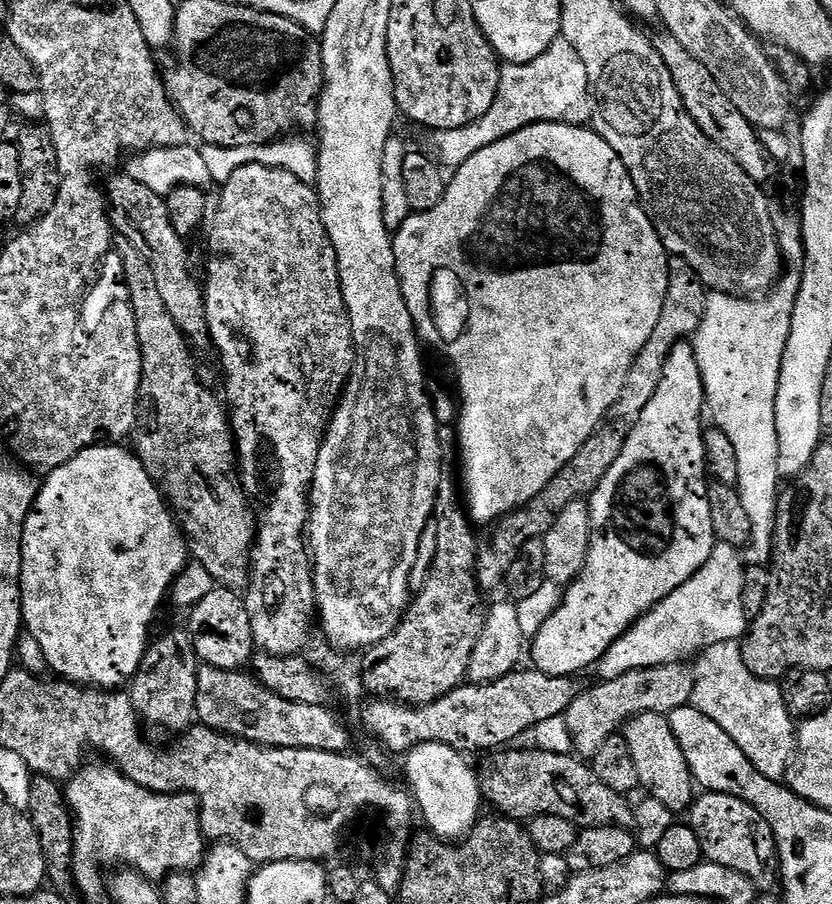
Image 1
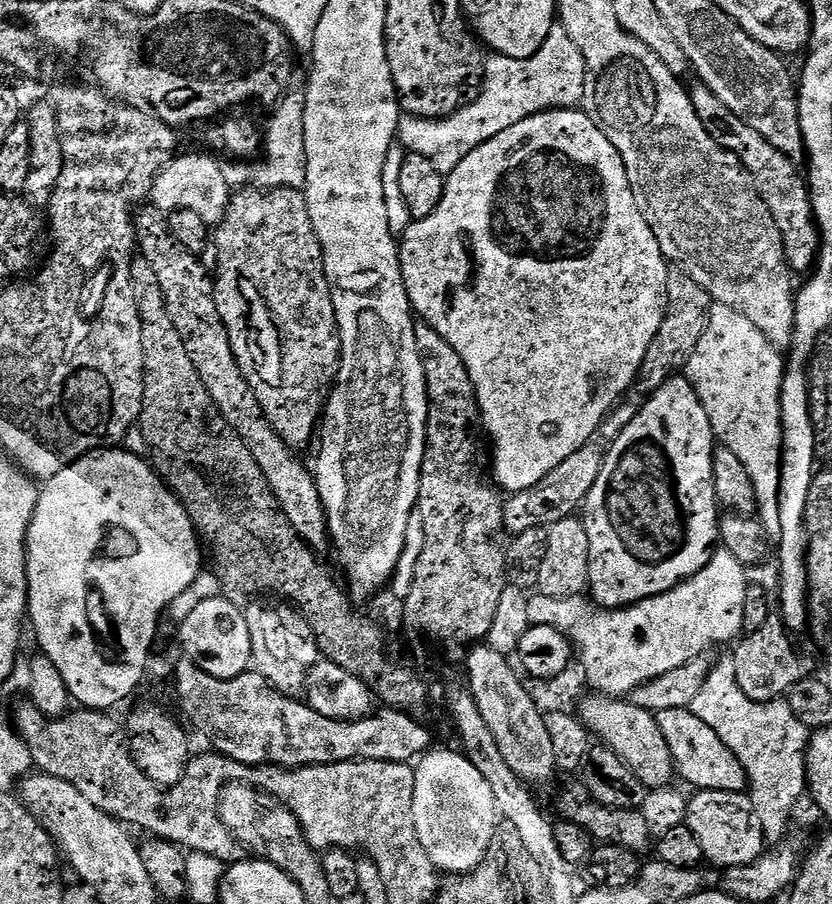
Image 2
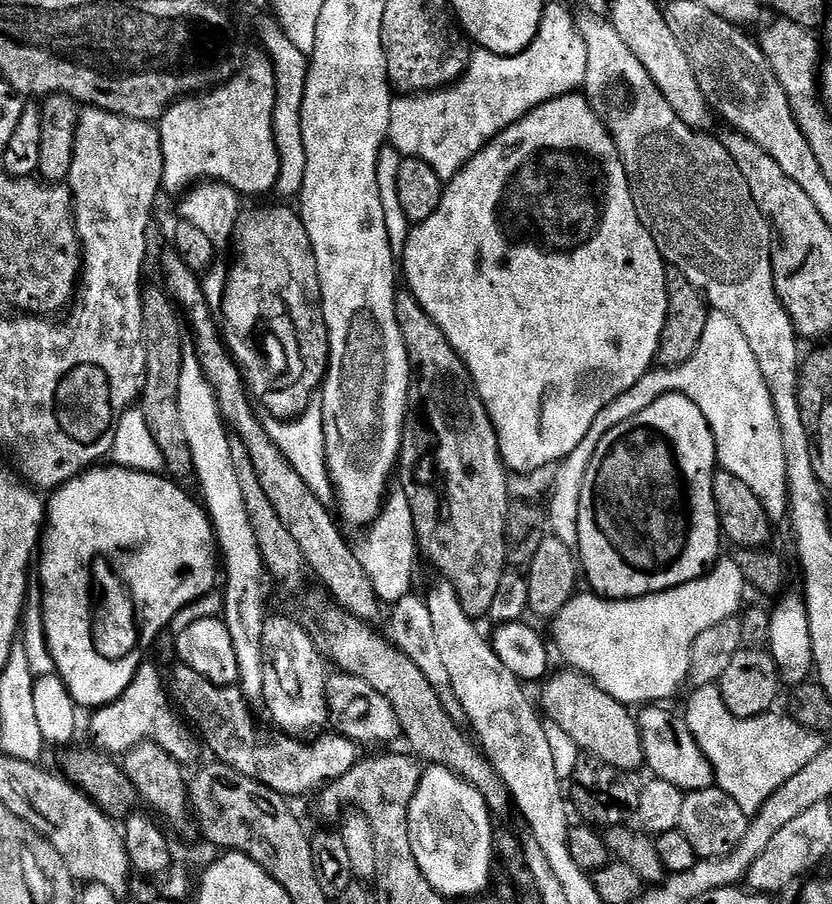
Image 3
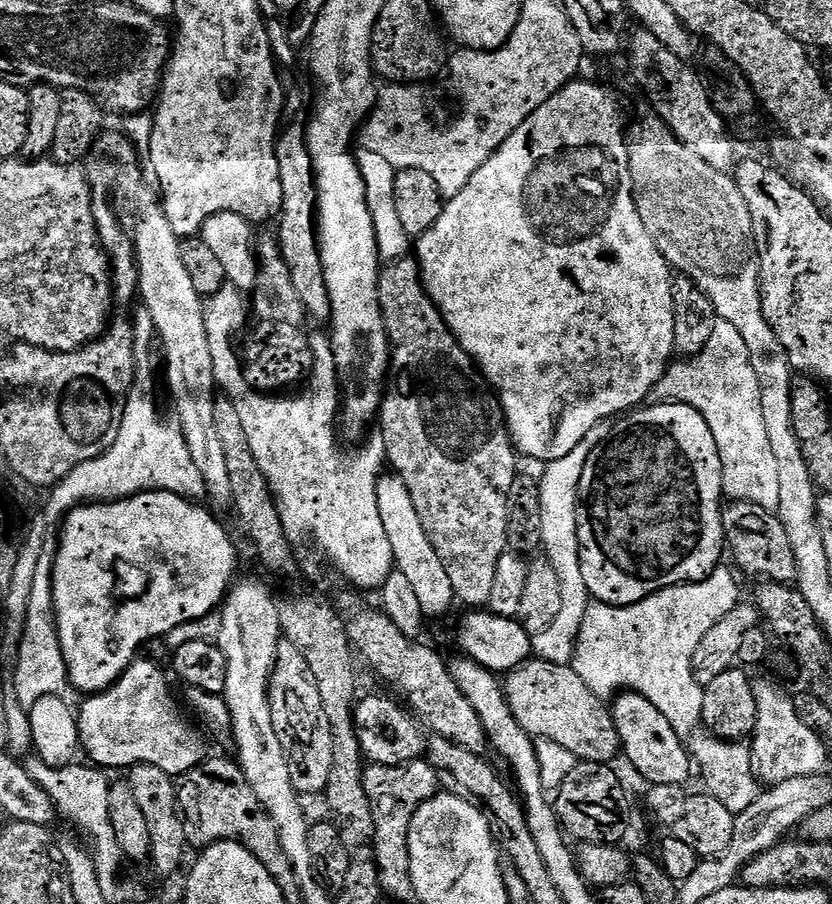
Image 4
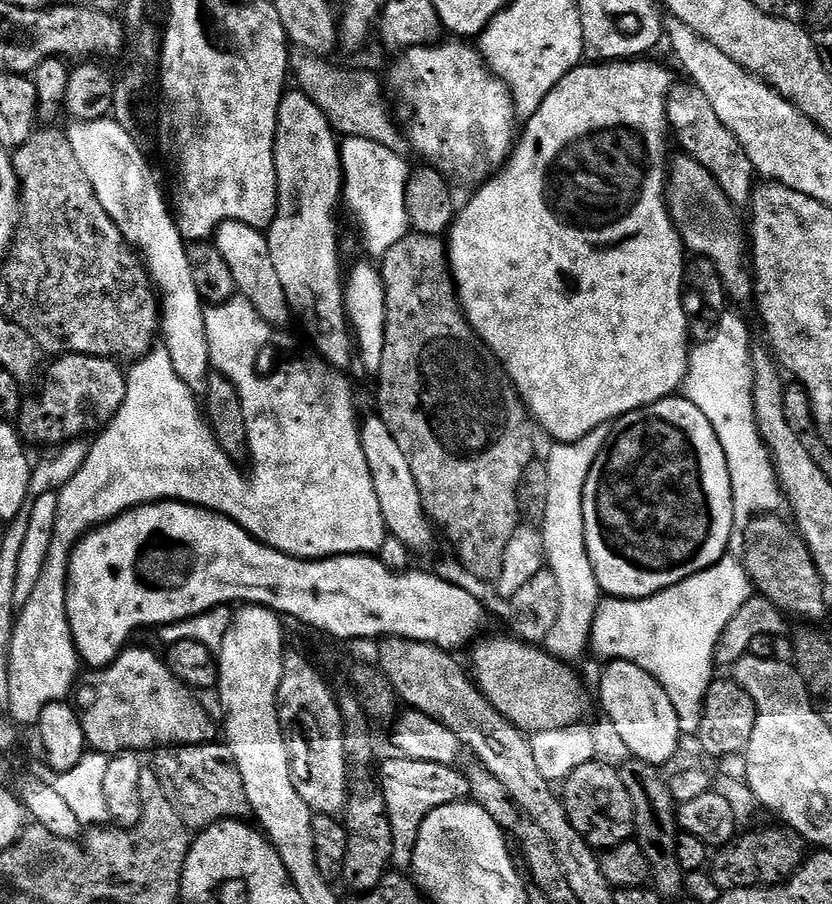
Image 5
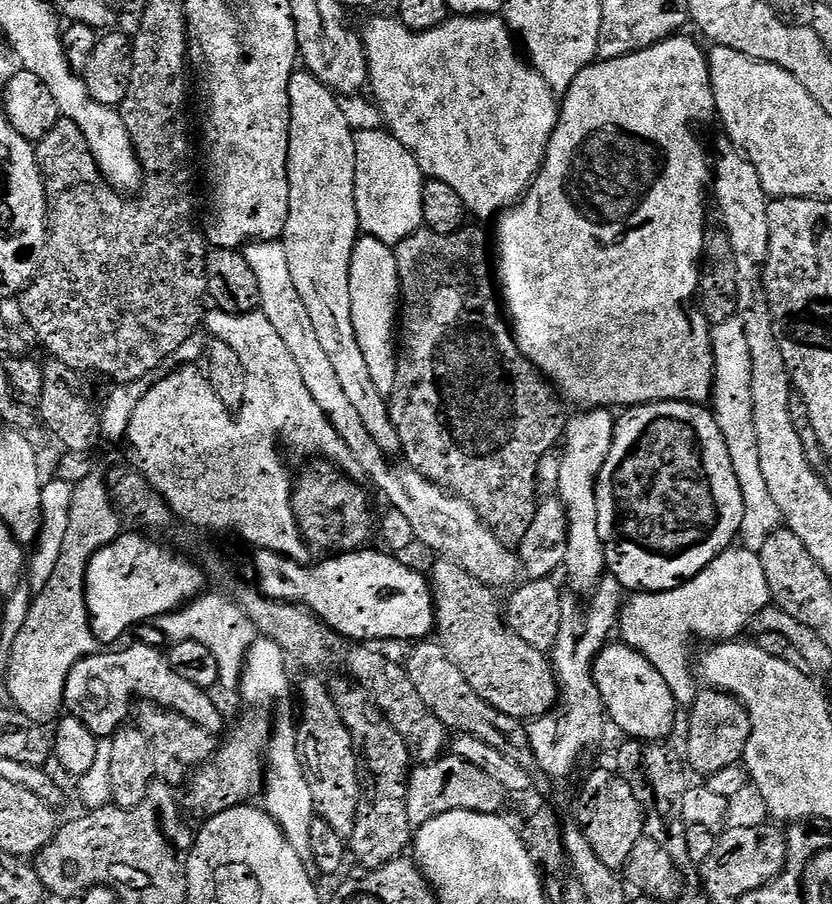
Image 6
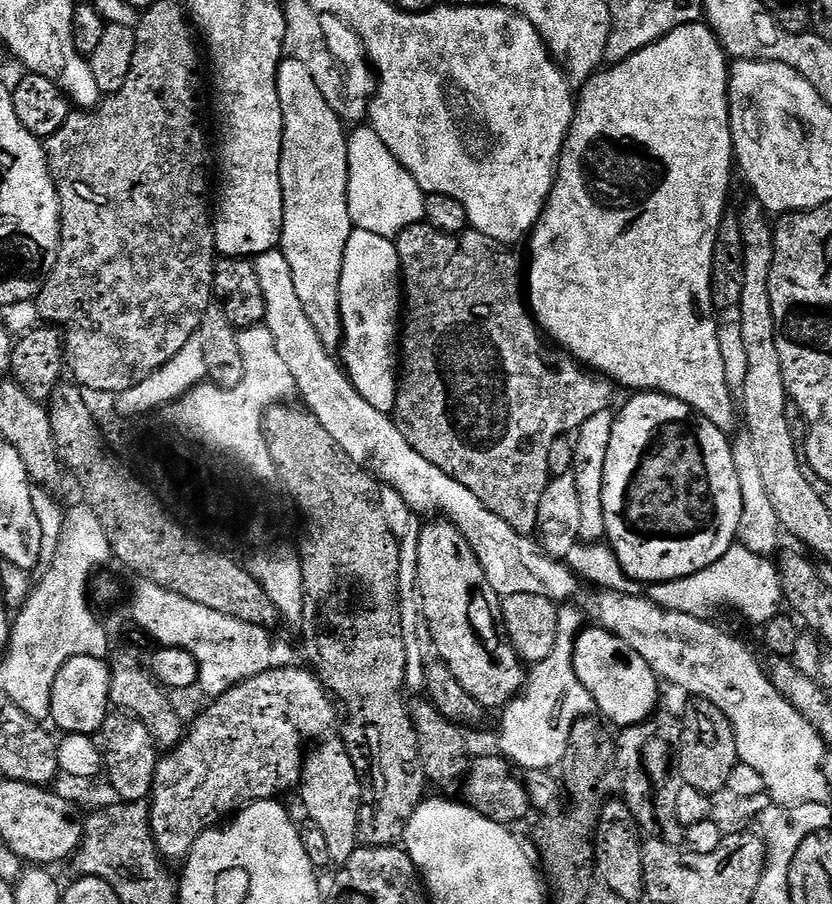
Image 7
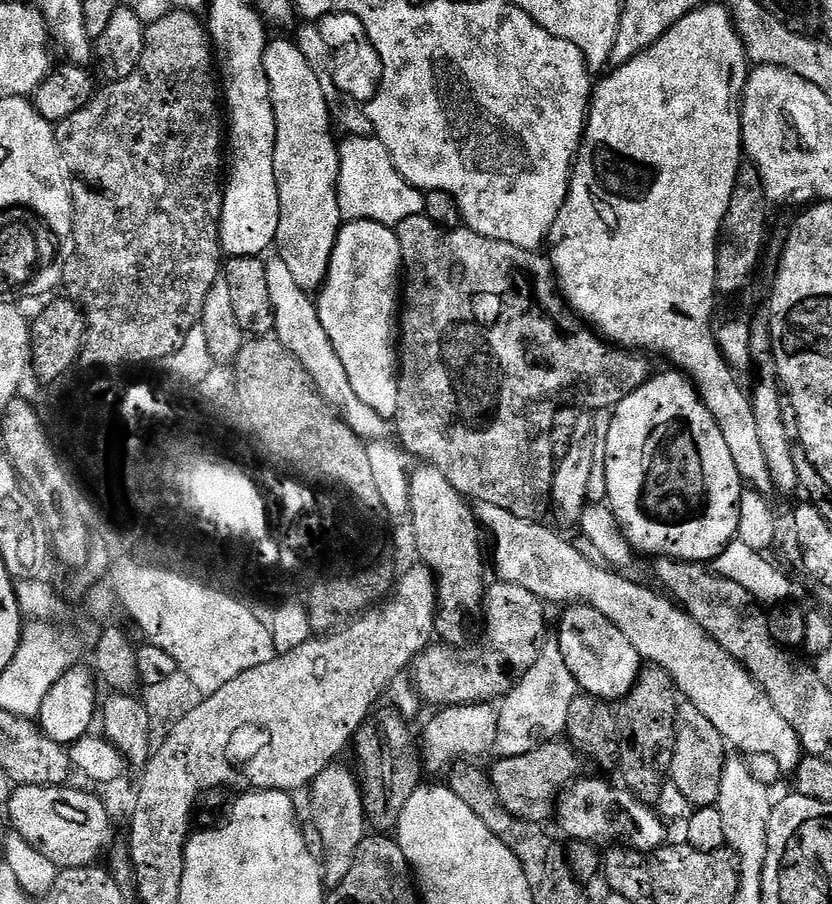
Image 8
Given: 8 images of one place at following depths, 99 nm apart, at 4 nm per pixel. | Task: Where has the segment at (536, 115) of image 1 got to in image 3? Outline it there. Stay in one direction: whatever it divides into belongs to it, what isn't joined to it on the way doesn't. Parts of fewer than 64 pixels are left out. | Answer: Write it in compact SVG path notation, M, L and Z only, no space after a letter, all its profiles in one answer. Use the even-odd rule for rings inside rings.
M560 4L549 5L544 11L543 22L540 23L534 42L518 55L500 56L487 50L473 51L468 71L455 84L439 90L425 90L419 94L404 94L393 99L390 144L404 158L424 160L444 182L451 182L484 149L487 141L529 116L547 100L573 95L579 91L587 83L588 68L589 46L584 40L578 20L576 24L573 14L566 7Z

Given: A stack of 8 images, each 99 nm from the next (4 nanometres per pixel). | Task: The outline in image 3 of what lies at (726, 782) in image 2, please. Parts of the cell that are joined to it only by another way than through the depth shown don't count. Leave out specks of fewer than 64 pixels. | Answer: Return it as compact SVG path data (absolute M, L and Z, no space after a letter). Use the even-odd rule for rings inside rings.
M648 706L639 713L640 734L644 739L644 757L647 767L653 768L655 775L666 782L674 782L685 794L713 787L716 771L707 754L699 746L694 734L688 728L683 715L675 716L664 706Z

